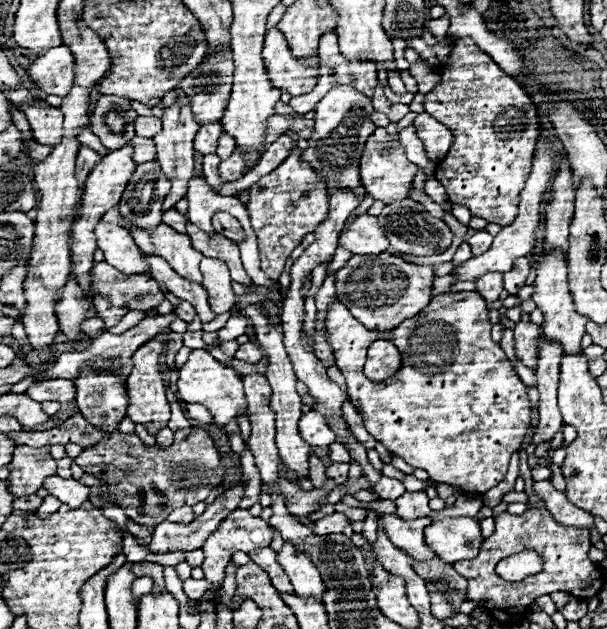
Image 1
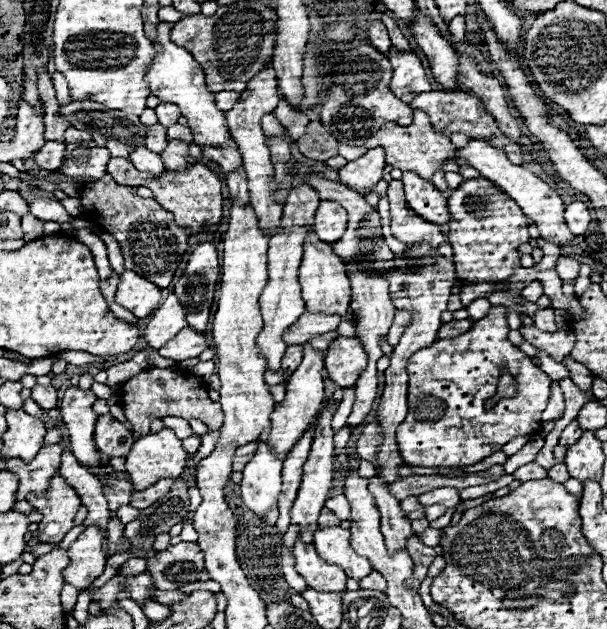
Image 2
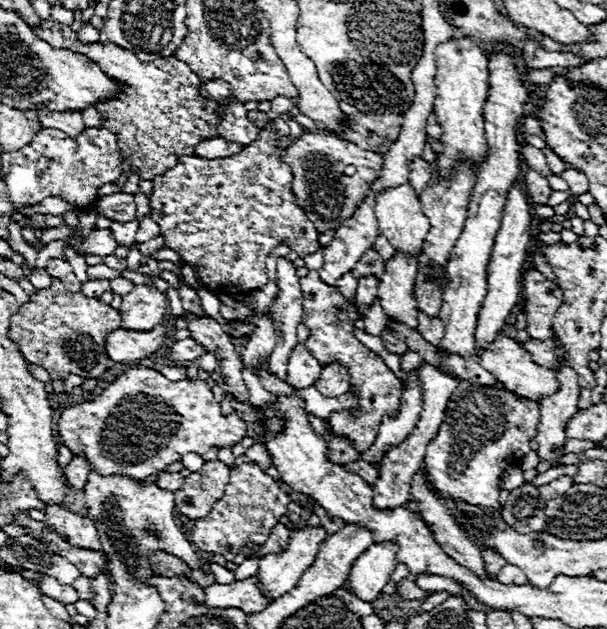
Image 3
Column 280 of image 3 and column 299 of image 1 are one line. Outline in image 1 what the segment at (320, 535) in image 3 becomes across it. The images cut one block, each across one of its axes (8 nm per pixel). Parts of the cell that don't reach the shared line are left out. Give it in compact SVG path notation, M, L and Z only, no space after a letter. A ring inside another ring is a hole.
M284 544L278 550L278 562L284 568L284 572L288 574L288 578L292 580L294 592L298 596L322 598L324 582L320 578L318 568L314 568L314 564L310 564L310 558L302 556L302 552L298 552L294 548L294 544Z

